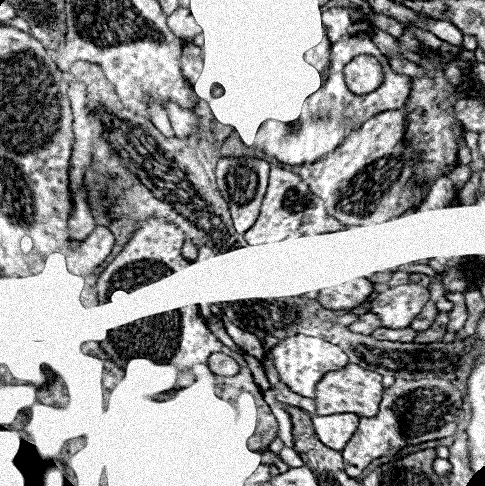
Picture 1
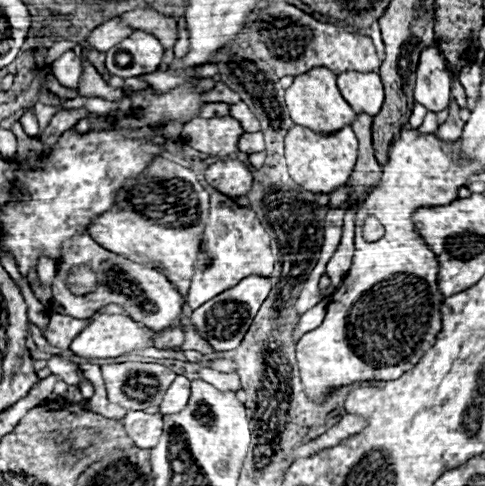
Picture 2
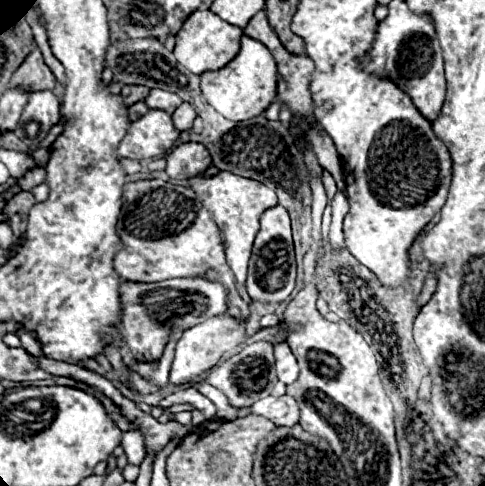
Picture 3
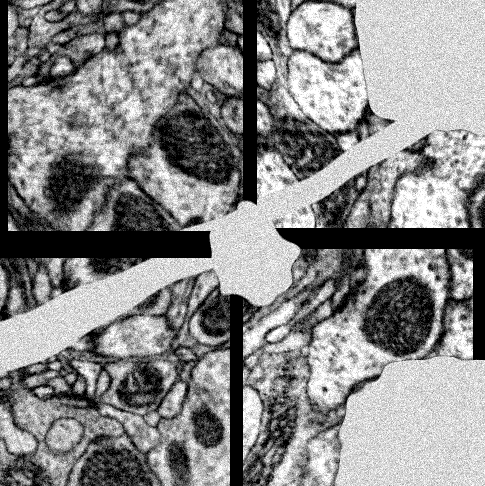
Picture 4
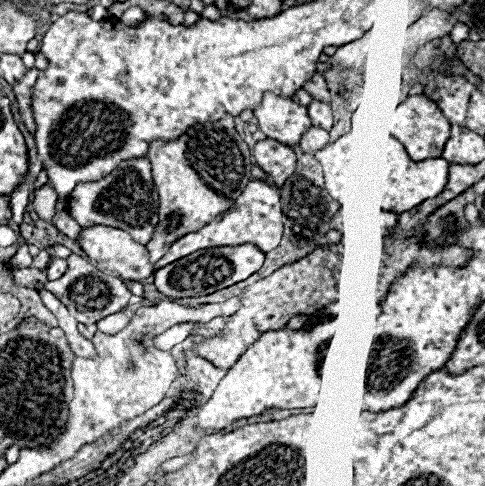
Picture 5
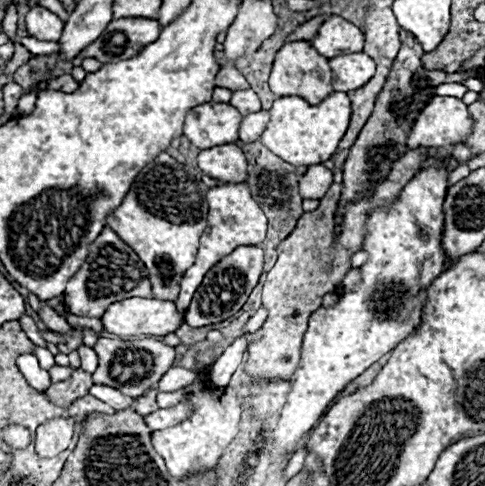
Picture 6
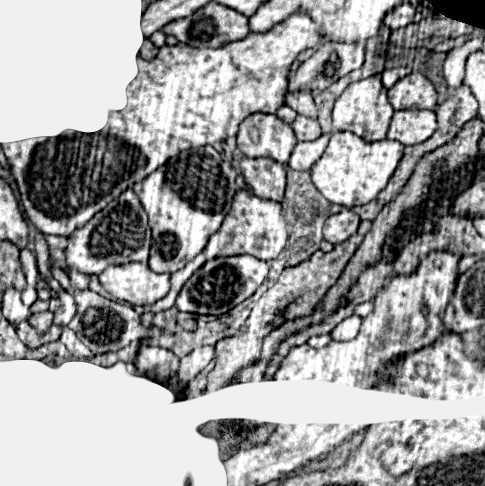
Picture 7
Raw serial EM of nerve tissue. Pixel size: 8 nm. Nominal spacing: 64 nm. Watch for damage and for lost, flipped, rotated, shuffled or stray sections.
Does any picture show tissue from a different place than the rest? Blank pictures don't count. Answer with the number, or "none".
none

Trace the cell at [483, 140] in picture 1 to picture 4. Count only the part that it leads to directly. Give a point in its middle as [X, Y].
[81, 49]

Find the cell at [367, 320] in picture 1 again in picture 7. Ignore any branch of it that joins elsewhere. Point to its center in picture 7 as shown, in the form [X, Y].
[305, 155]

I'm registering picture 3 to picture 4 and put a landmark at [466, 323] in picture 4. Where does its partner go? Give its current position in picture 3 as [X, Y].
[459, 126]

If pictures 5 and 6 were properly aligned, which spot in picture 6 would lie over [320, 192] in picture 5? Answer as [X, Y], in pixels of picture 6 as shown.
[279, 168]

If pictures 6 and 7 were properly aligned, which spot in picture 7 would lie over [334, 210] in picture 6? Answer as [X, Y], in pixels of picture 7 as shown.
[350, 255]

